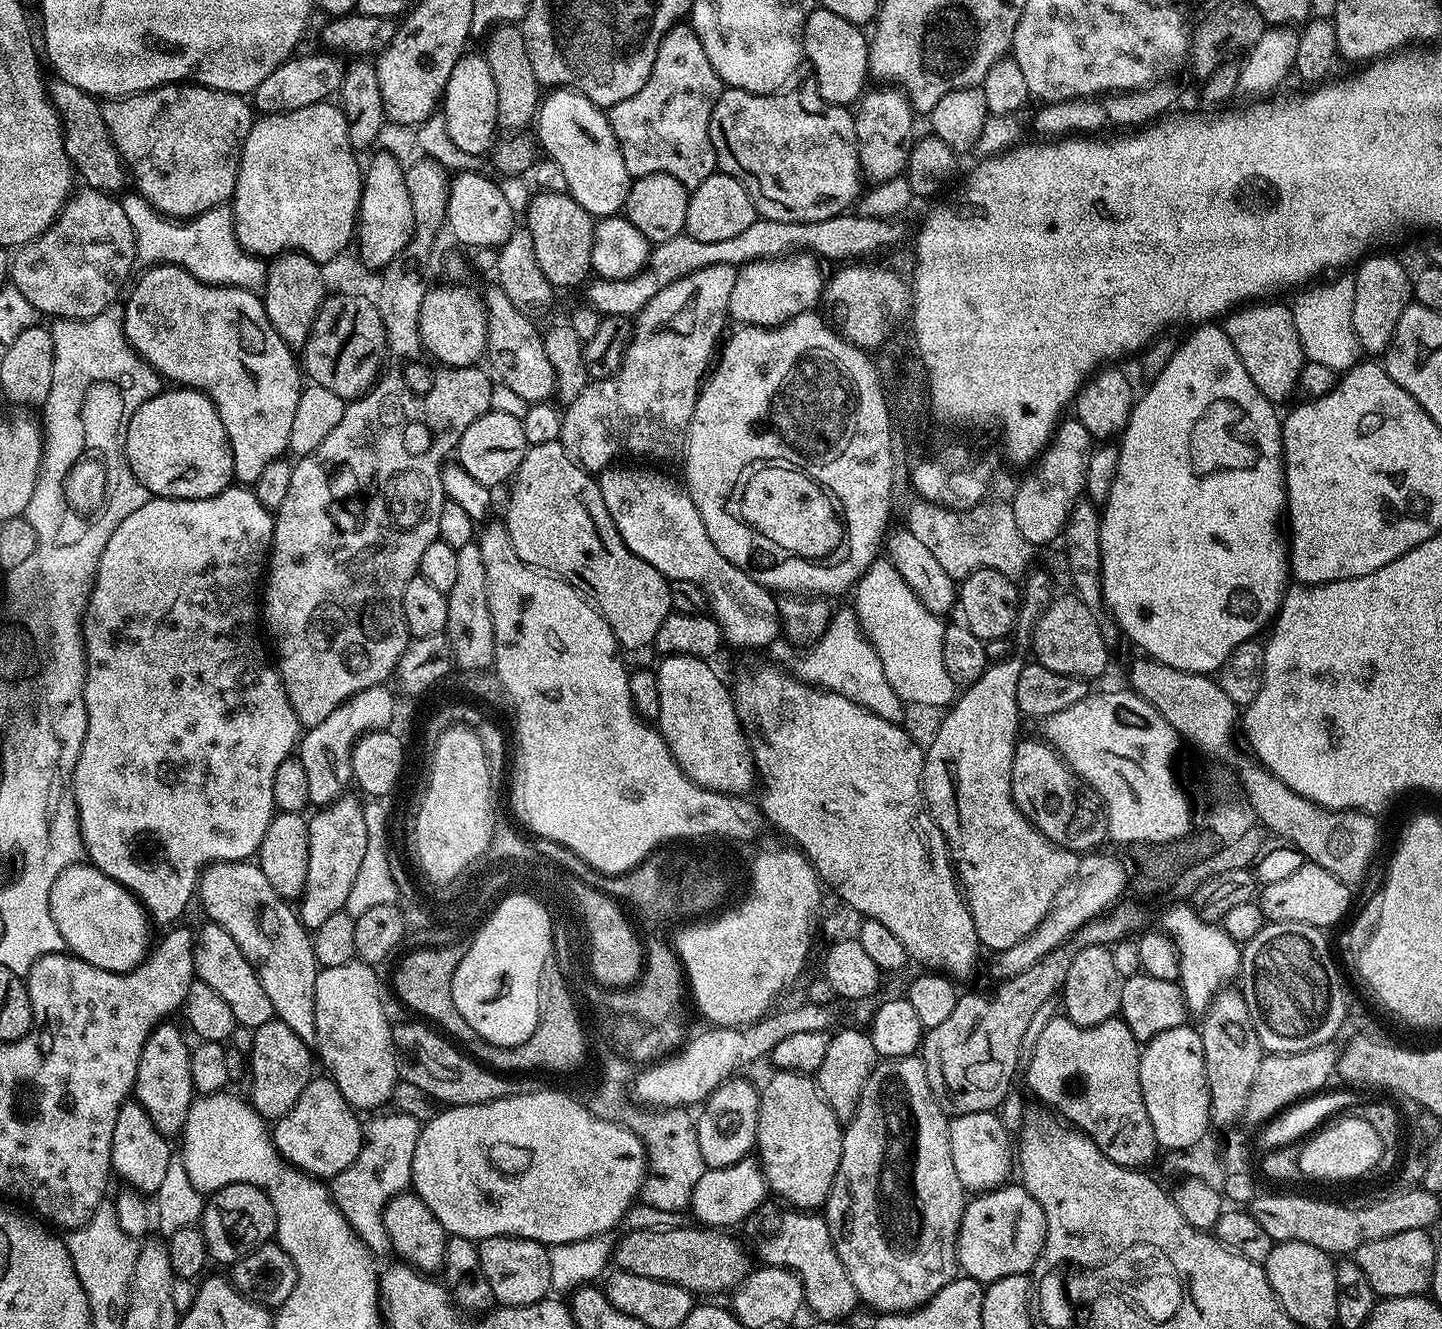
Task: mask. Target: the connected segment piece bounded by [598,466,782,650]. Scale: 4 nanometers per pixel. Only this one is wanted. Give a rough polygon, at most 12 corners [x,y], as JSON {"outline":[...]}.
{"outline":[[609,466],[602,502],[638,558],[704,585],[724,639],[781,639],[776,596],[718,554],[687,491]]}

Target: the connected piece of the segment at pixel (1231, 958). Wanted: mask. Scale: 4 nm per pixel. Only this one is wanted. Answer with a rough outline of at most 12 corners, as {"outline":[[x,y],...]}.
{"outline":[[1195,907],[1160,924],[1180,959],[1189,1013],[1207,1013],[1237,979],[1241,945]]}

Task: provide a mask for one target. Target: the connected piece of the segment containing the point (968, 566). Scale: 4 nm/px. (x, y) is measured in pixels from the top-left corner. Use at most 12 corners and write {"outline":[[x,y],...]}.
{"outline":[[915,500],[905,527],[959,582],[1021,579],[1035,545],[1009,501]]}

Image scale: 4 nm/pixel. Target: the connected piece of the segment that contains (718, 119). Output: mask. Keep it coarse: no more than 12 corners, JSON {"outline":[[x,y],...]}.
{"outline":[[725,87],[716,167],[765,220],[861,199],[856,117],[815,87]]}

